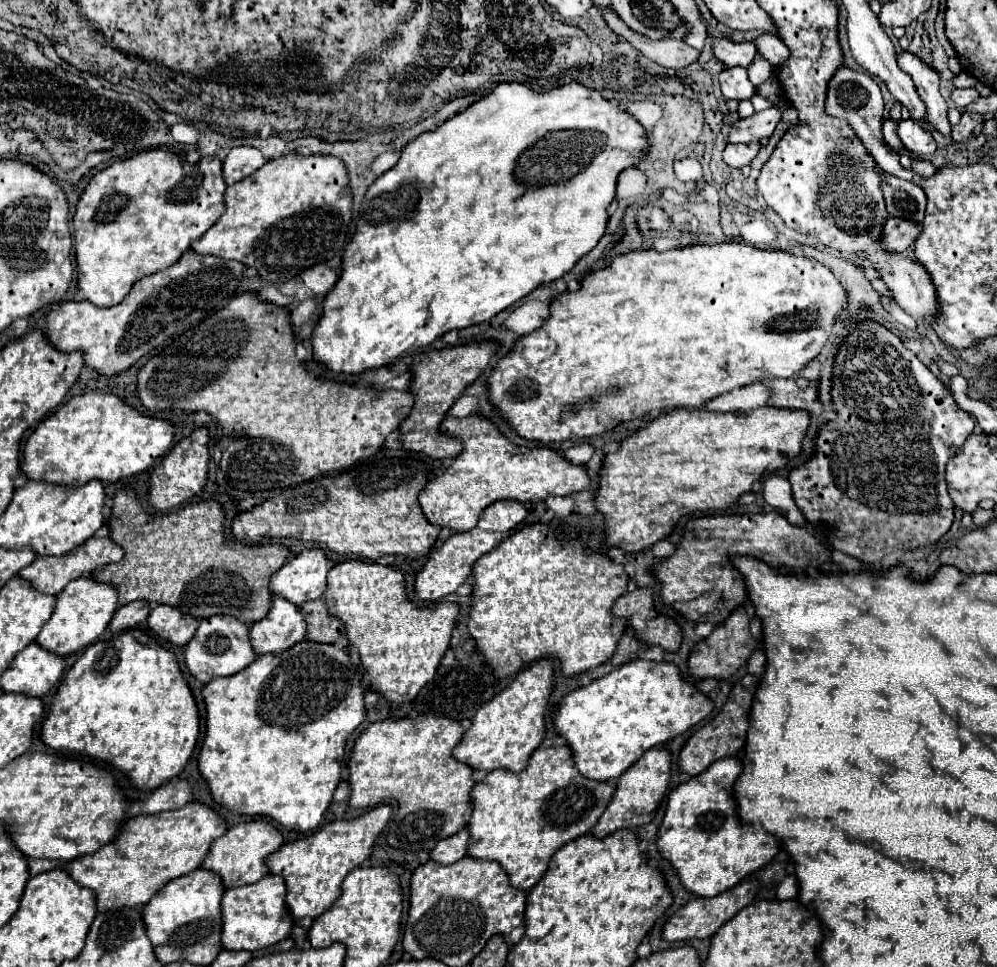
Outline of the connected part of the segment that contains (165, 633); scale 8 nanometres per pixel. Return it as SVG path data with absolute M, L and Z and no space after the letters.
M155 605L147 617L147 627L161 637L163 641L183 647L189 643L197 629L199 621L195 617L189 617L169 605Z

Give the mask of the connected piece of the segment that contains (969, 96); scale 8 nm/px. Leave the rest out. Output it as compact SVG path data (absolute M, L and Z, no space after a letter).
M955 89L951 93L951 101L957 105L957 107L965 107L969 103L973 103L975 99L979 99L979 93L975 89Z

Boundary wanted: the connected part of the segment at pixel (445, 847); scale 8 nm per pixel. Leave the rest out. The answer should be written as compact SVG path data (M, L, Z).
M461 829L459 833L455 833L453 837L441 839L435 849L431 851L431 859L441 863L441 865L451 865L459 859L465 857L467 851L467 843L469 843L469 831Z

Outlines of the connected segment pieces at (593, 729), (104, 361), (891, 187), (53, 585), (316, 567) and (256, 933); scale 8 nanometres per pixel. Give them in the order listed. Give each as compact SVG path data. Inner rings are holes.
M635 659L611 671L609 675L567 693L553 713L553 727L567 741L577 771L595 781L617 781L621 773L629 769L647 749L685 733L689 727L703 721L711 711L713 703L703 693L699 693L693 683L683 681L679 669L673 663Z
M189 249L175 265L139 279L129 295L115 307L99 309L89 301L57 305L45 317L45 339L57 351L81 351L85 367L95 369L99 375L113 377L163 345L171 335L217 313L237 289L243 271L245 267L237 261L205 257Z
M883 173L883 183L881 191L885 195L887 211L895 215L897 211L901 213L903 219L921 225L925 217L925 193L921 187L911 185L909 181L903 181L899 177L893 177L889 173Z
M91 537L89 541L85 541L85 545L71 549L65 557L37 557L29 567L21 569L17 575L23 577L25 581L29 581L29 585L35 591L47 593L47 595L57 595L69 581L79 579L79 577L87 577L95 567L121 561L121 557L123 557L123 549L119 545L115 545L109 537L103 537L103 539Z
M305 549L271 577L271 593L293 605L321 599L327 589L327 557L321 549Z
M265 875L261 881L227 889L221 899L221 947L229 951L255 951L279 943L291 931L293 919L285 907L285 881L275 875Z

